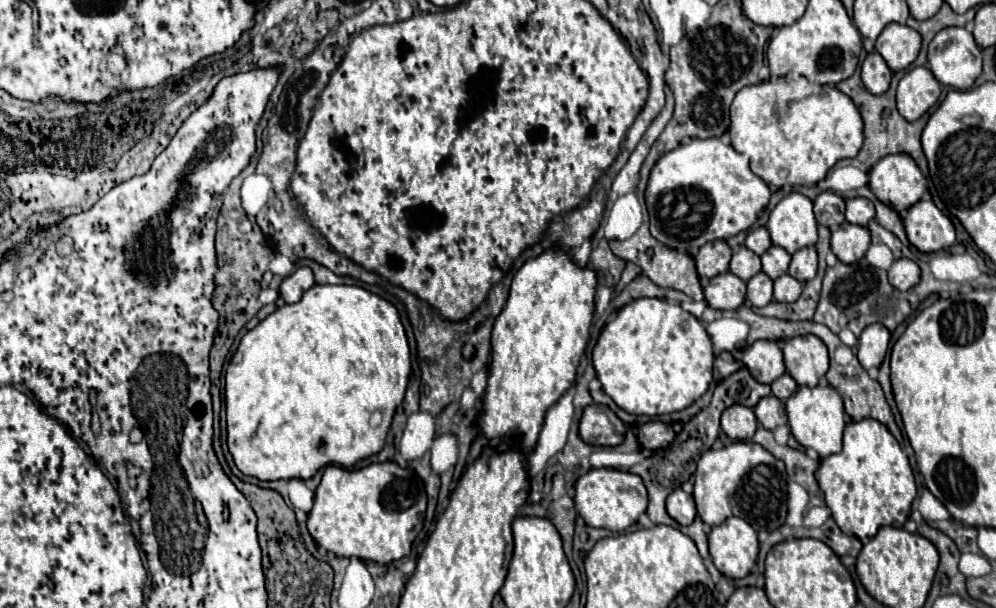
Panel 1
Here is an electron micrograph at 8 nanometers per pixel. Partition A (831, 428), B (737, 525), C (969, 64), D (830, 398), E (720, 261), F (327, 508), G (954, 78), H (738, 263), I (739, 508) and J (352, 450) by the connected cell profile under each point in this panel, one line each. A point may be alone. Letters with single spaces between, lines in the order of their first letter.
A D
B
C G
E
F
H
I
J

